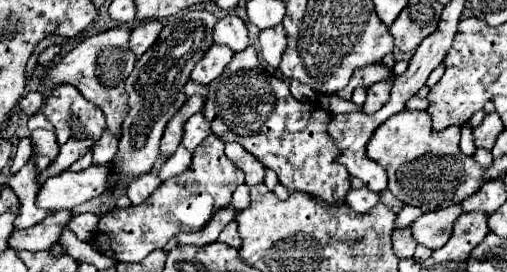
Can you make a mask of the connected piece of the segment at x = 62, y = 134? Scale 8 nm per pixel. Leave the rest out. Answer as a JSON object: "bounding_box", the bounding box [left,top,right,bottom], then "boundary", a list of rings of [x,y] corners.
{"bounding_box":[36,84,106,184],"boundary":[[[60,84],[52,90],[52,94],[46,98],[44,106],[42,106],[42,114],[52,122],[54,126],[54,132],[56,132],[56,140],[58,140],[58,146],[60,146],[60,152],[56,156],[56,160],[36,176],[36,182],[38,184],[44,184],[46,178],[50,176],[56,176],[56,174],[62,174],[64,170],[68,170],[80,156],[84,156],[86,152],[92,150],[92,146],[100,140],[100,134],[104,132],[106,128],[106,120],[104,120],[104,114],[102,110],[88,102],[72,84]]]}

